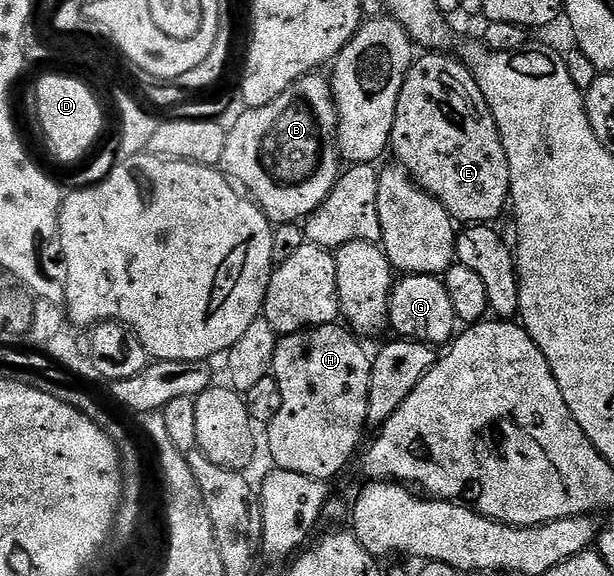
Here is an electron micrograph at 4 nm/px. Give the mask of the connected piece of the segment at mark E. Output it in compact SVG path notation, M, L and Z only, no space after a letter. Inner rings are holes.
M424 52L424 54L415 59L412 67L408 70L406 80L402 84L402 92L398 96L398 108L394 116L394 128L392 129L392 140L390 143L391 153L396 153L395 161L399 165L405 166L412 178L424 189L430 196L434 196L446 208L446 212L460 224L492 224L497 220L503 210L510 202L512 189L510 188L510 164L506 160L506 152L502 148L502 140L498 132L498 124L474 80L471 69L463 61L459 62L456 58L451 58L448 52Z

